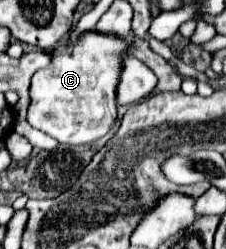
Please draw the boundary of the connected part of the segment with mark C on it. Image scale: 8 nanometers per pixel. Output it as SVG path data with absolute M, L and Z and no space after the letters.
M86 32L76 44L58 46L52 52L52 64L44 70L34 72L30 84L30 106L28 124L50 134L60 144L90 144L100 140L116 122L116 84L120 74L122 56L126 54L128 40L116 40L114 36L104 36L98 32Z

